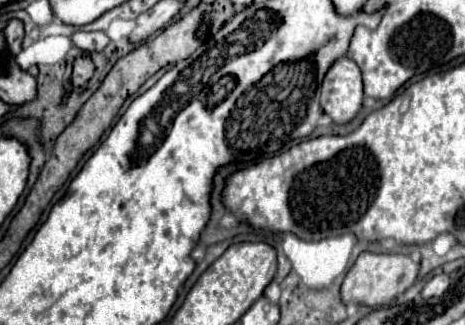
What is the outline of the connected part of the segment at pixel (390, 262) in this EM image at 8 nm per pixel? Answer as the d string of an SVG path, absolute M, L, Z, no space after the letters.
M360 253L352 269L348 271L344 283L342 283L342 301L348 303L358 303L366 307L384 307L390 305L398 295L402 295L408 287L418 277L418 261L414 261L408 255L384 255L384 253Z

